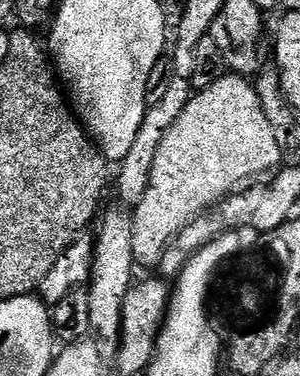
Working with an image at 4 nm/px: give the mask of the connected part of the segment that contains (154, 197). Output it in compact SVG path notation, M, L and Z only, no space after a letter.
M226 75L211 83L211 87L196 90L187 107L183 107L183 115L179 115L179 119L171 123L171 131L167 131L167 135L163 137L163 143L159 145L155 163L151 167L149 190L132 210L131 251L134 262L138 266L160 266L170 243L179 236L183 227L187 227L187 223L194 221L201 213L208 213L238 187L257 179L252 177L257 177L260 173L272 174L282 164L281 153L283 154L283 147L275 139L271 123L267 123L263 103L259 103L259 95L252 80Z

